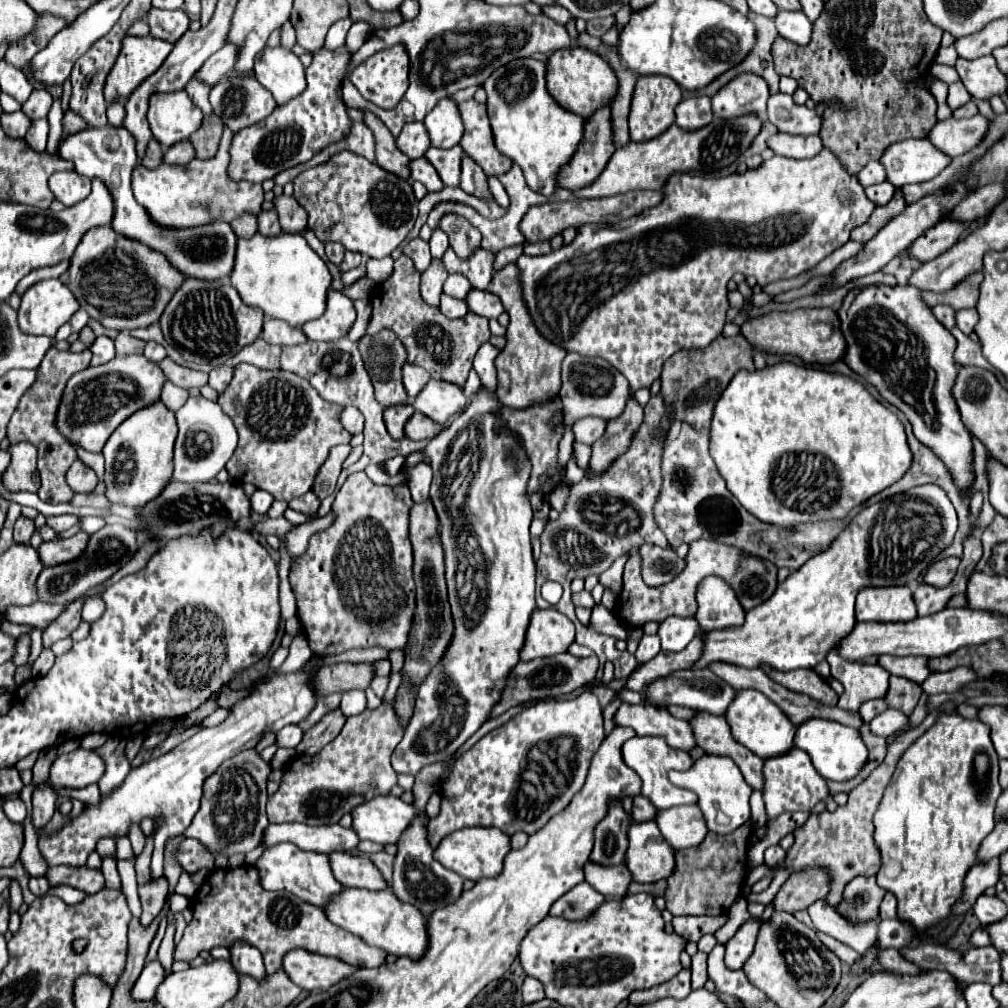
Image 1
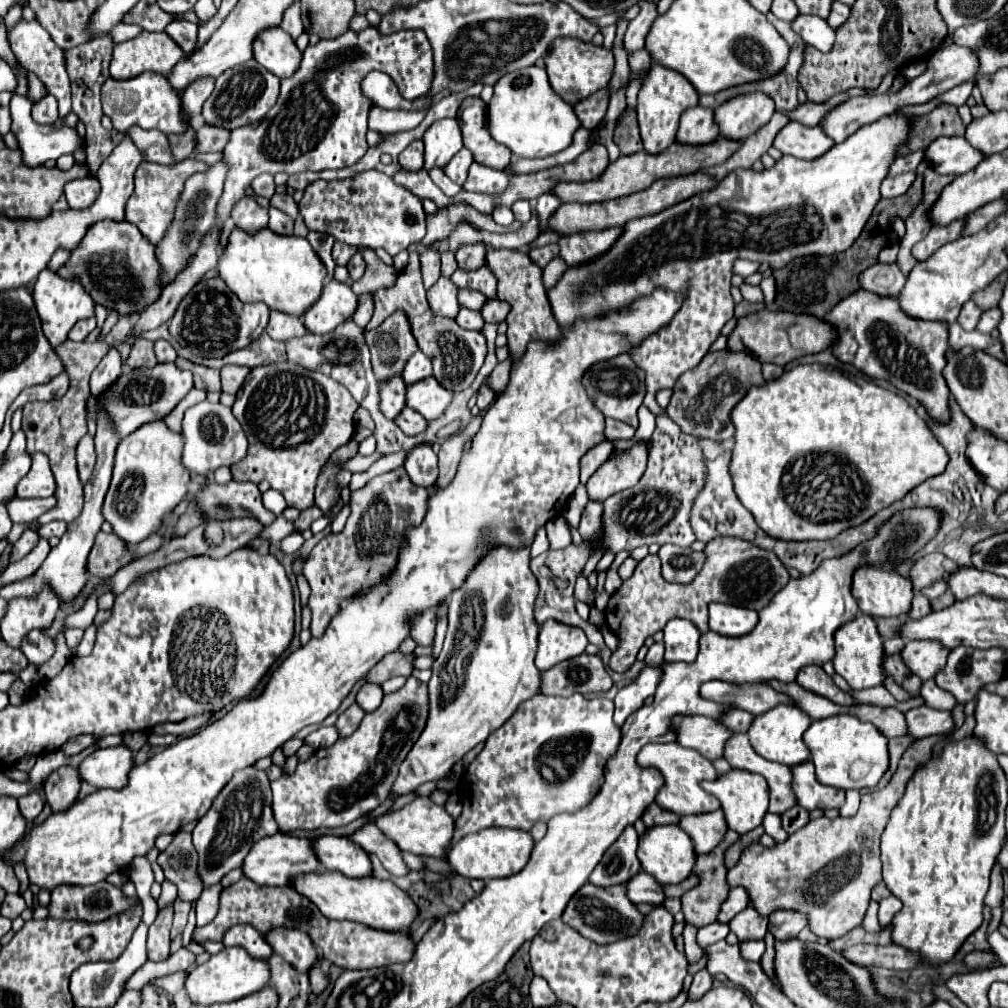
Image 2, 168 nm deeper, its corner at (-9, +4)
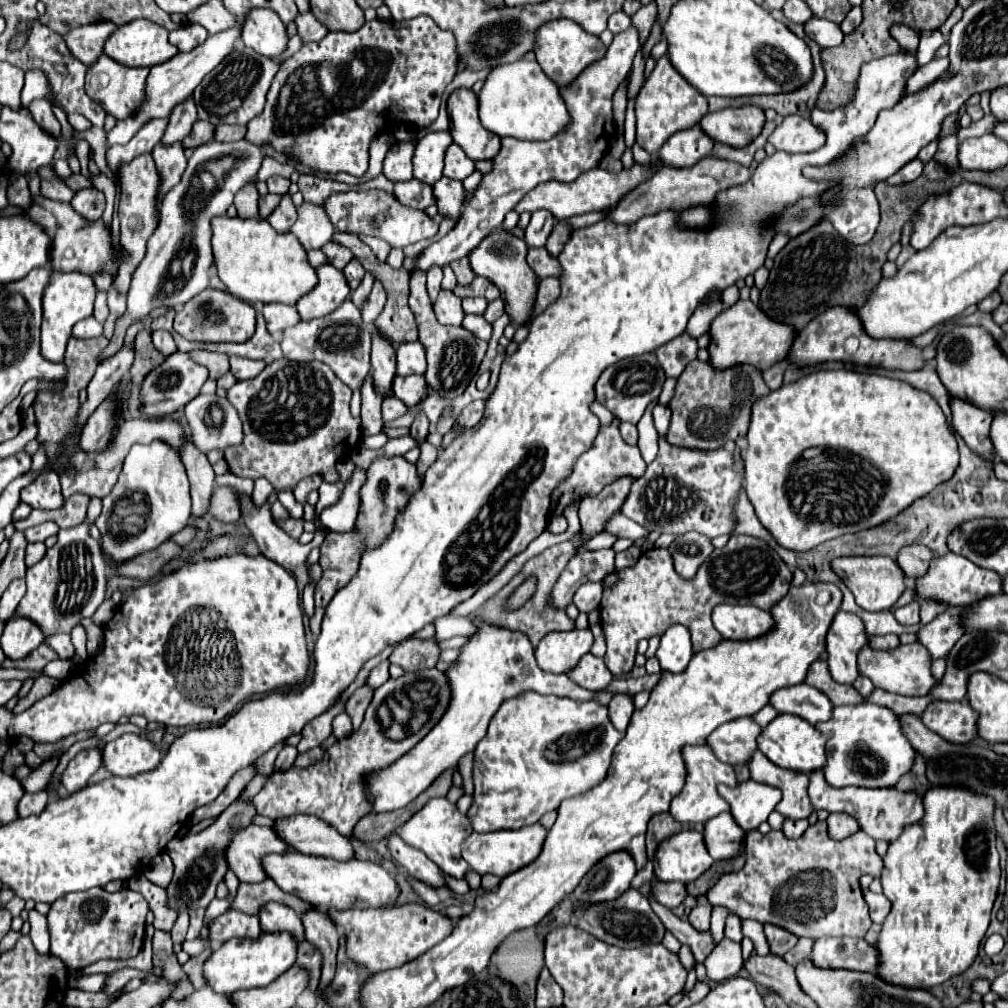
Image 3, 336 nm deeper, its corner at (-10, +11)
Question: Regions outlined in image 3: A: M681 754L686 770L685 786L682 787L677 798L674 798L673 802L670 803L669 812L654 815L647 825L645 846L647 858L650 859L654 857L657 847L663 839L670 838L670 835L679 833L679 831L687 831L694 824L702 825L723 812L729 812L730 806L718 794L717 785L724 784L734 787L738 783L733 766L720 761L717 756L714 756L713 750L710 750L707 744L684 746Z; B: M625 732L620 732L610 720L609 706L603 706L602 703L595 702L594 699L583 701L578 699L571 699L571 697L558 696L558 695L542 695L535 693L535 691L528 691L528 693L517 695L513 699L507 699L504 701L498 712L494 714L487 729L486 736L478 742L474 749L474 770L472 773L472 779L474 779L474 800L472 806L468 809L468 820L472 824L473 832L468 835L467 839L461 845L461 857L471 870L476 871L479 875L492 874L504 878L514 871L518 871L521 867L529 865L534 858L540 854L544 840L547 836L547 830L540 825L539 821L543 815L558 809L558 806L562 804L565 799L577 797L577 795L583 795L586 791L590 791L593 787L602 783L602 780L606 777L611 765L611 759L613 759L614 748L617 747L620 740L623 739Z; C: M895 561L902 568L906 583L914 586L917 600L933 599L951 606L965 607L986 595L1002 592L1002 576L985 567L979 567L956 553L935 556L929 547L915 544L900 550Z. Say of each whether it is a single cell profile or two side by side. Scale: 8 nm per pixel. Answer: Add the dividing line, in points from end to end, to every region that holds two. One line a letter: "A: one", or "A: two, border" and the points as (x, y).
A: two, border (668, 813), (680, 822), (685, 821), (691, 825)
B: two, border (538, 822), (522, 826), (519, 829), (473, 832)
C: two, border (934, 555), (923, 575), (913, 585)

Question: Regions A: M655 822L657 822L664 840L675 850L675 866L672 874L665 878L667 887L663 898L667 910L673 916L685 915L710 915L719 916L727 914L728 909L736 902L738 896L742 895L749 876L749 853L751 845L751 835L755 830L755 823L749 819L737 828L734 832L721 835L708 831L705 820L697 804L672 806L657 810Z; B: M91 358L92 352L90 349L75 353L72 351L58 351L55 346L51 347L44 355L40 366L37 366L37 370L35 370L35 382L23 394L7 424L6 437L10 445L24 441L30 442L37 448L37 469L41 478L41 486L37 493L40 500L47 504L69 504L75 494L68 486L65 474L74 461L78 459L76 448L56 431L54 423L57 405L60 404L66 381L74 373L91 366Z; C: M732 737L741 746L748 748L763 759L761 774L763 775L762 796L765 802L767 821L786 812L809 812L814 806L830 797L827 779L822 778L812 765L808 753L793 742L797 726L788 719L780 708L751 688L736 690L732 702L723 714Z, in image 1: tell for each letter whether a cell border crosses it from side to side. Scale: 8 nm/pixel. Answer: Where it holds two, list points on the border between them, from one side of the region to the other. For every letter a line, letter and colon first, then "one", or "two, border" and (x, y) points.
A: two, border (709, 831), (701, 842), (675, 850)
B: one
C: two, border (795, 745), (782, 753), (763, 759)

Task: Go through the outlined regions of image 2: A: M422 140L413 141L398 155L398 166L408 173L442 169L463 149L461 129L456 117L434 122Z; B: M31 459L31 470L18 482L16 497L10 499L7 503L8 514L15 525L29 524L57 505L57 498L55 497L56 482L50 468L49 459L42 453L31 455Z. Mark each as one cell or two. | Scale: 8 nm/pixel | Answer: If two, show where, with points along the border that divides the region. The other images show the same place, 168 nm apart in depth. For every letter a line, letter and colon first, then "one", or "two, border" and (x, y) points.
A: two, border (422, 140), (422, 154), (422, 168)
B: two, border (54, 495), (30, 498), (16, 497)

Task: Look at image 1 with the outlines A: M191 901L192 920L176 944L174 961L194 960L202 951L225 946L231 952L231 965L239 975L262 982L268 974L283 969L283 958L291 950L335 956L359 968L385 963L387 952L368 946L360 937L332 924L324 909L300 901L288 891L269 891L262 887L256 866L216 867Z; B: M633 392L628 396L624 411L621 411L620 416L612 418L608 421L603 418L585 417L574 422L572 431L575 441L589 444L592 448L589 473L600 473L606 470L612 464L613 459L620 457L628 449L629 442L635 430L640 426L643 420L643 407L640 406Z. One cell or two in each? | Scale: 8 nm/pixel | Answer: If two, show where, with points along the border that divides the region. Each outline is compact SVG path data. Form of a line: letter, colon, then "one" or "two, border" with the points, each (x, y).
A: two, border (229, 949), (237, 941), (253, 945), (261, 954), (266, 973)
B: two, border (607, 421), (603, 432), (590, 444)

